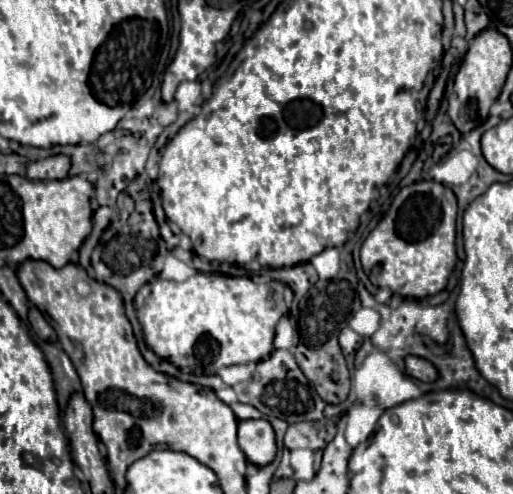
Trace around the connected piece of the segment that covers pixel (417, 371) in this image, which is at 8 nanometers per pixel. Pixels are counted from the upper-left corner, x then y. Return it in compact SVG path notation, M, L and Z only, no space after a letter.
M406 356L404 358L404 370L410 378L416 378L420 382L434 382L438 378L436 368L428 360L418 358L418 356Z

